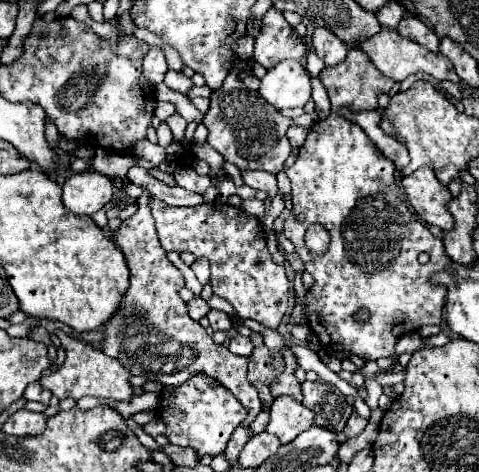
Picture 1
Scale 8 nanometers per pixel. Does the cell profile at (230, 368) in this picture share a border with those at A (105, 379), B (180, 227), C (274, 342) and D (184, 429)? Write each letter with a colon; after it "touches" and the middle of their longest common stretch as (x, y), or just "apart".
A: touches (118, 361)
B: touches (156, 227)
C: apart
D: touches (220, 385)

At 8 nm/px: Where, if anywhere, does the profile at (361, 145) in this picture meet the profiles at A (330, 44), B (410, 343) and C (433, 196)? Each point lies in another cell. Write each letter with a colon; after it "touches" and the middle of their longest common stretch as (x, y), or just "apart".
A: touches (339, 63)
B: touches (400, 336)
C: touches (410, 204)

